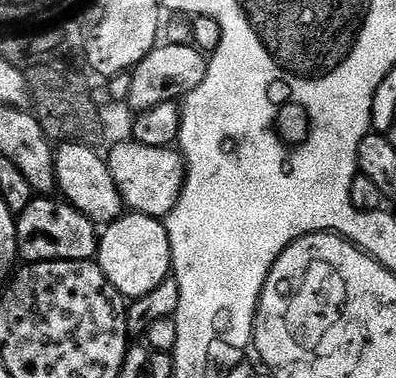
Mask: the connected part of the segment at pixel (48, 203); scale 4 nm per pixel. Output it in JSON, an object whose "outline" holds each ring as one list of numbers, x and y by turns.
{"outline":[[49,195,38,196,27,211,16,214,17,252,25,263,35,261,93,261,97,255,98,230,74,205]]}

